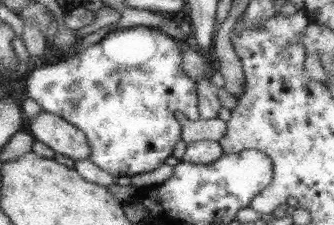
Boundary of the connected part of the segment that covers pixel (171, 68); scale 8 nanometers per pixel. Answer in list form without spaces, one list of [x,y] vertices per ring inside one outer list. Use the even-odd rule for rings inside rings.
[[[135,26],[125,29],[116,29],[110,31],[102,40],[90,47],[86,47],[76,52],[76,55],[62,59],[54,64],[48,64],[44,67],[36,68],[25,75],[27,96],[40,104],[40,106],[50,114],[55,114],[63,118],[66,122],[72,123],[78,130],[81,130],[88,139],[91,146],[91,157],[89,158],[96,166],[114,174],[114,176],[134,176],[140,172],[150,172],[159,166],[162,166],[168,156],[173,155],[175,146],[181,141],[181,124],[176,119],[176,112],[182,112],[187,120],[198,120],[201,118],[199,113],[197,82],[188,76],[182,66],[183,50],[182,47],[165,32],[160,29],[148,28],[144,26]]]

